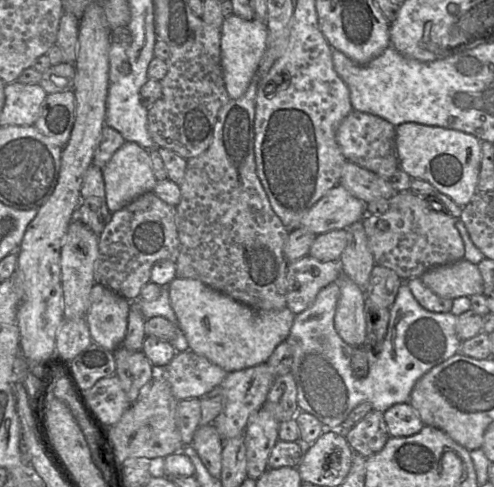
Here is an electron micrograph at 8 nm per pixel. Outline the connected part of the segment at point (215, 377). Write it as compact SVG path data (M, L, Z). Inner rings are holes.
M191 350L177 352L163 369L156 369L168 381L172 394L179 401L201 398L218 387L228 372Z

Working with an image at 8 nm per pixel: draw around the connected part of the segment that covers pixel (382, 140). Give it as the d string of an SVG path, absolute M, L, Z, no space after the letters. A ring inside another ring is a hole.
M353 109L338 126L336 140L346 160L381 177L390 179L399 168L395 133L395 126L387 120Z

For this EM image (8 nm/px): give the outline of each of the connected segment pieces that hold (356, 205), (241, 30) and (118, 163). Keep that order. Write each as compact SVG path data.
M339 184L310 208L299 226L319 235L331 230L347 229L363 220L366 214L366 205Z
M232 14L223 20L221 34L221 67L225 87L230 99L238 99L246 92L266 49L268 29L265 22L254 18L244 20Z
M125 142L103 168L107 207L111 213L124 208L138 196L152 192L157 184L149 151Z

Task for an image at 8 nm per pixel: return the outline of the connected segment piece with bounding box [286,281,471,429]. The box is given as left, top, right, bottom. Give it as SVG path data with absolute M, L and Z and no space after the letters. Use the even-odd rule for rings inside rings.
M338 281L322 288L313 303L295 315L286 339L292 349L290 372L297 385L299 410L315 416L325 429L340 429L350 412L365 401L382 413L396 404L409 402L412 389L424 374L460 352L462 341L456 333L456 319L471 309L469 297L453 299L451 312L435 313L423 308L403 281L389 308L389 323L381 348L375 352L363 346L369 370L367 376L357 378L352 369L352 357L357 348L347 344L334 326L339 298Z

